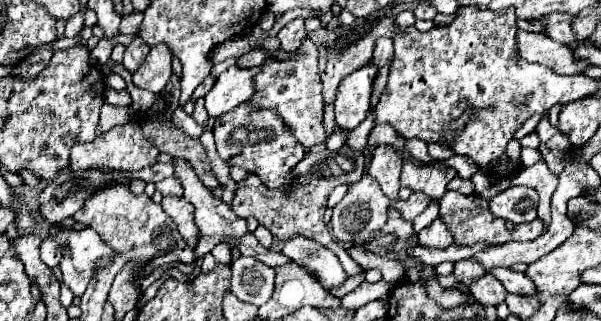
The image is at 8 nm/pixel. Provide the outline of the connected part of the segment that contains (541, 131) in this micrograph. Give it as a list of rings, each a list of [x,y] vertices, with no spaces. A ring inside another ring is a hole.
[[[546,115],[536,127],[536,133],[538,134],[539,138],[541,138],[544,142],[547,142],[557,132],[559,132],[559,130],[557,128],[554,128],[550,124],[548,120],[548,115]]]

